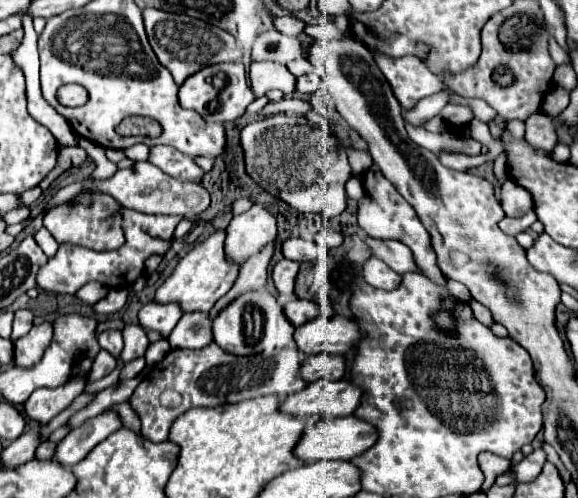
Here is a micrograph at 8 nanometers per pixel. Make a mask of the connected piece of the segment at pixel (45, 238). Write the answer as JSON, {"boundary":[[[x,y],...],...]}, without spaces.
{"boundary":[[[40,228],[38,232],[36,232],[36,244],[44,250],[44,254],[50,258],[50,256],[54,256],[56,254],[56,250],[58,250],[58,242],[54,240],[54,236],[46,230],[46,228]]]}

